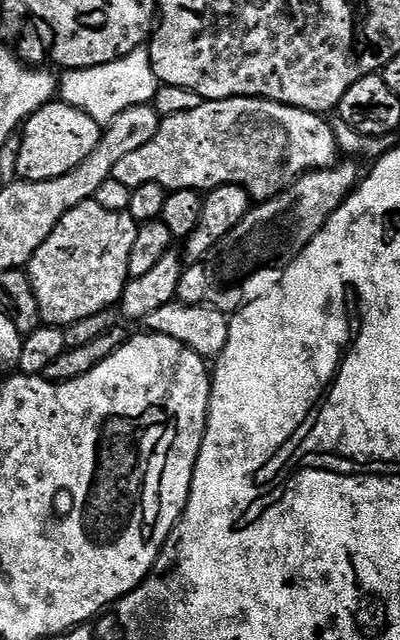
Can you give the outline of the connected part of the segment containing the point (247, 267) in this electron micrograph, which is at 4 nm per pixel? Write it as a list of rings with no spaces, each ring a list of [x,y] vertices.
[[[339,161],[323,171],[310,171],[301,175],[290,187],[276,197],[251,206],[250,211],[220,241],[212,254],[189,264],[182,272],[177,302],[196,305],[204,303],[218,311],[233,313],[252,301],[260,301],[264,293],[272,293],[296,257],[324,229],[324,225],[340,209],[350,192],[360,182],[357,162]]]

